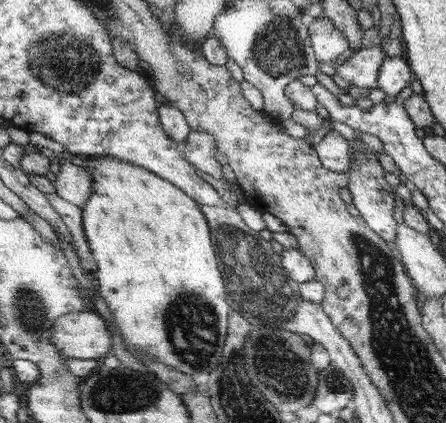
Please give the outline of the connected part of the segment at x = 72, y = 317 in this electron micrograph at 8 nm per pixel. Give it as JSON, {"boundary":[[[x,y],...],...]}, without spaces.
{"boundary":[[[73,312],[53,324],[53,344],[67,358],[104,359],[112,354],[113,338],[105,318],[95,312]]]}

